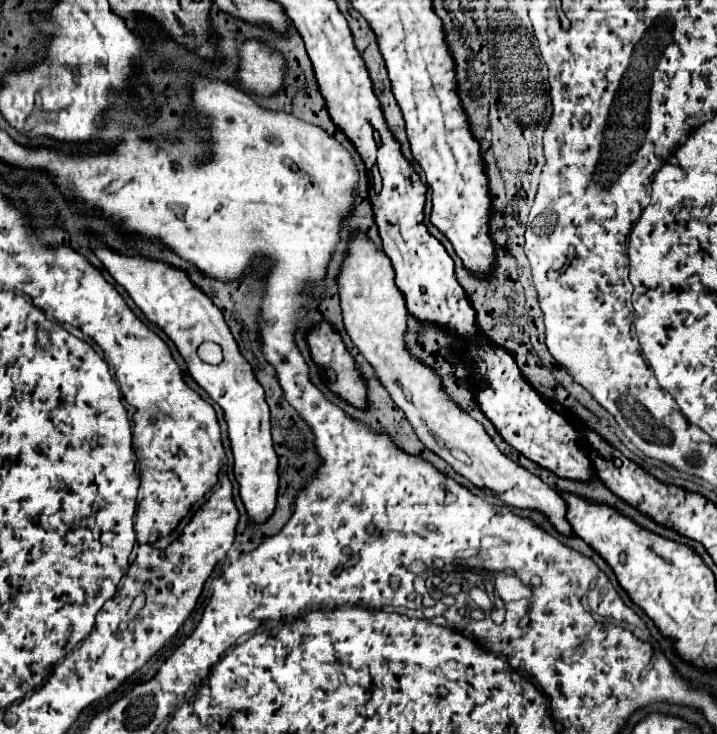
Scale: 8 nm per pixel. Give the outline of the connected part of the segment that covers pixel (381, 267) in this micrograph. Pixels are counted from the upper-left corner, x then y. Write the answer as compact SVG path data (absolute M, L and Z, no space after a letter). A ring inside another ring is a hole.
M353 231L347 241L347 257L337 273L343 321L349 337L375 367L383 387L391 393L393 401L405 411L407 421L413 425L421 443L445 459L455 473L469 479L475 487L489 495L501 495L499 499L511 507L533 509L543 513L549 523L561 533L571 537L573 529L565 519L567 505L563 497L545 485L539 477L531 475L521 465L505 457L491 437L485 435L481 423L463 413L463 409L451 403L449 395L441 387L441 379L425 363L419 363L403 343L403 331L407 327L405 299L395 285L395 271L389 257L379 249L365 231Z

